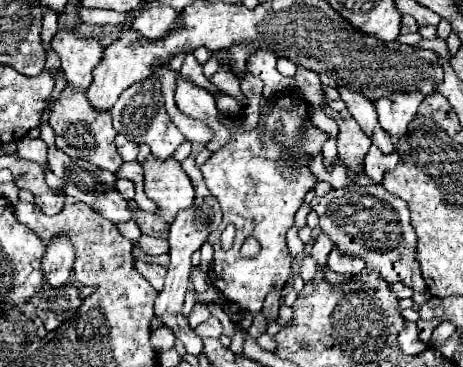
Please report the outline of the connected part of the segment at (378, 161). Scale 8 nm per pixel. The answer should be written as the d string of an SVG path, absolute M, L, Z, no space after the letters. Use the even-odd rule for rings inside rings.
M372 145L366 159L364 159L364 171L374 185L380 185L384 171L394 169L398 161L400 161L400 155L396 151L390 153L390 155L384 155L376 145Z

